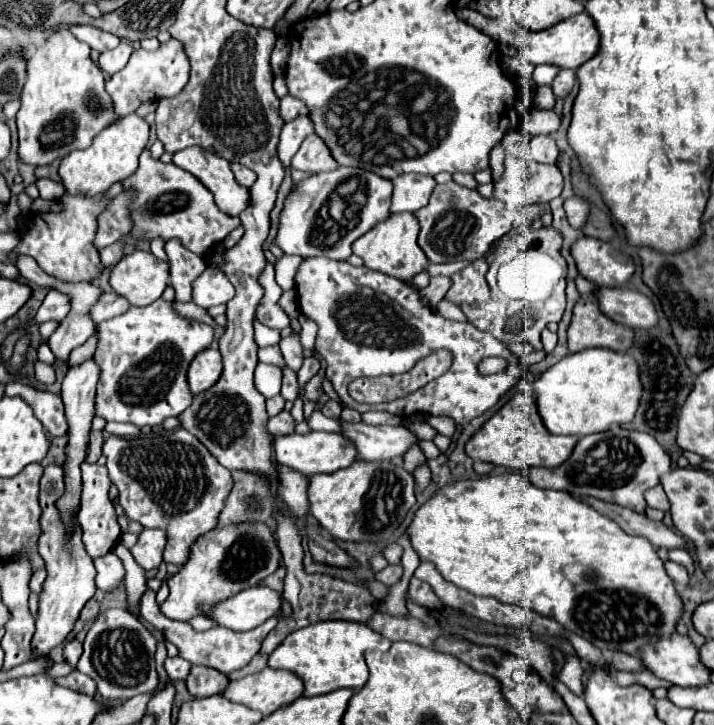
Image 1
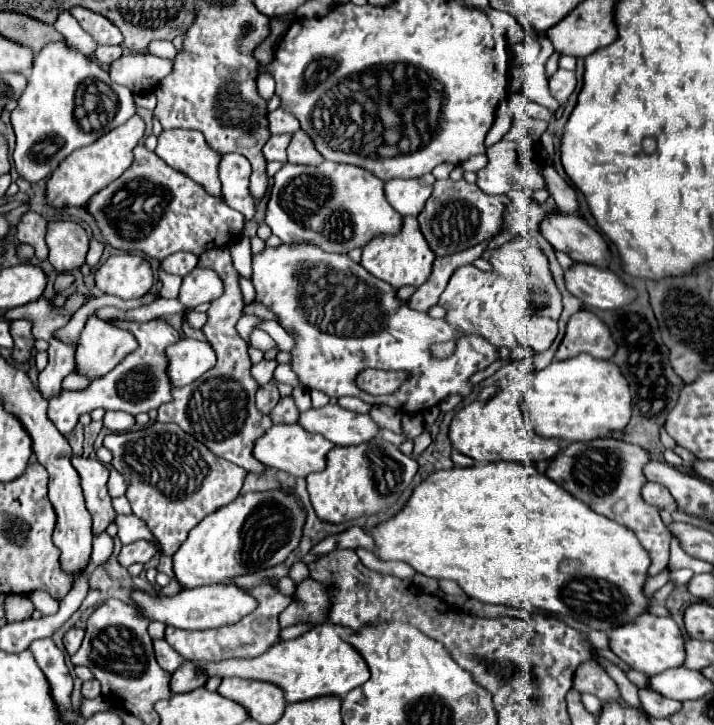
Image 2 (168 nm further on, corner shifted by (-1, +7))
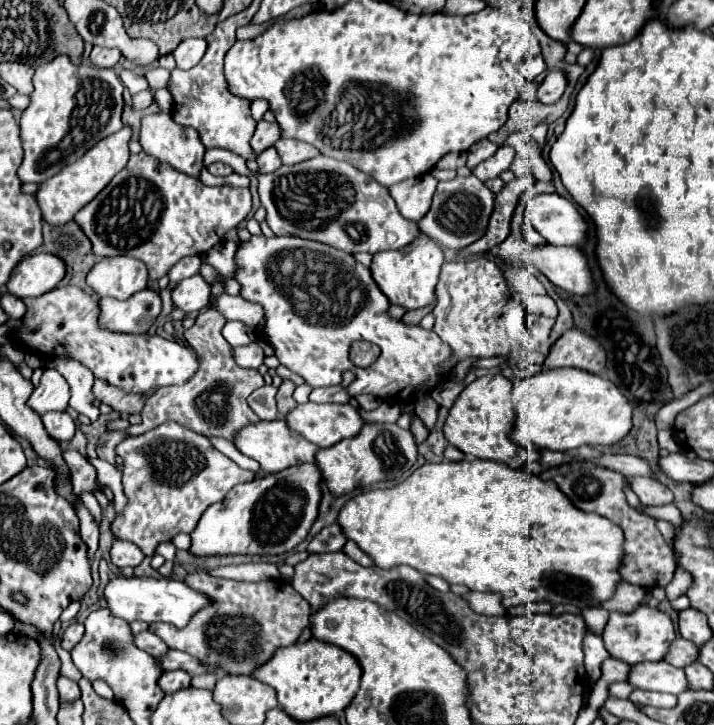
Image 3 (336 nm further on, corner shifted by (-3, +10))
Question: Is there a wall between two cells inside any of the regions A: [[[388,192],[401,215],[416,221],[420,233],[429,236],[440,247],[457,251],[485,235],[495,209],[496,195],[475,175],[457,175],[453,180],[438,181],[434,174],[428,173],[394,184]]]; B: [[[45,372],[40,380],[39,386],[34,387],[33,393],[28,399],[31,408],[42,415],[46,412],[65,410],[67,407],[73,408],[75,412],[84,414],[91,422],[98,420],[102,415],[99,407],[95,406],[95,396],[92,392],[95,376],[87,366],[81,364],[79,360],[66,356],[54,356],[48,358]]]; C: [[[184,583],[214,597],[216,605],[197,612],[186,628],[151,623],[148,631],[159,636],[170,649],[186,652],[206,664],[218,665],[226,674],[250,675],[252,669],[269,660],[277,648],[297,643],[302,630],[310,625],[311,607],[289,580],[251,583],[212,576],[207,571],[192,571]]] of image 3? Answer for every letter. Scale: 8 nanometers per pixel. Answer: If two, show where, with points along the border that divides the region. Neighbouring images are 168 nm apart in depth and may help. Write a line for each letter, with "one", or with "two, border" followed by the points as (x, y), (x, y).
A: two, border (438, 181), (431, 197), (430, 207), (416, 221)
B: two, border (46, 368), (54, 367), (68, 384), (68, 406)
C: one

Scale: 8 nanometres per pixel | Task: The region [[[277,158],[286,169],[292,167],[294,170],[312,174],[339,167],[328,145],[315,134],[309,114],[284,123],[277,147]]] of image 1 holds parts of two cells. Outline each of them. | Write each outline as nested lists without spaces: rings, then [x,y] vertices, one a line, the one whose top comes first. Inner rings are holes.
[[[309,114],[300,115],[288,123],[284,123],[277,147],[277,158],[286,169],[291,167],[291,159],[309,134],[315,133]]]
[[[315,133],[309,134],[292,156],[291,167],[312,174],[336,170],[338,162],[332,157],[328,145]]]

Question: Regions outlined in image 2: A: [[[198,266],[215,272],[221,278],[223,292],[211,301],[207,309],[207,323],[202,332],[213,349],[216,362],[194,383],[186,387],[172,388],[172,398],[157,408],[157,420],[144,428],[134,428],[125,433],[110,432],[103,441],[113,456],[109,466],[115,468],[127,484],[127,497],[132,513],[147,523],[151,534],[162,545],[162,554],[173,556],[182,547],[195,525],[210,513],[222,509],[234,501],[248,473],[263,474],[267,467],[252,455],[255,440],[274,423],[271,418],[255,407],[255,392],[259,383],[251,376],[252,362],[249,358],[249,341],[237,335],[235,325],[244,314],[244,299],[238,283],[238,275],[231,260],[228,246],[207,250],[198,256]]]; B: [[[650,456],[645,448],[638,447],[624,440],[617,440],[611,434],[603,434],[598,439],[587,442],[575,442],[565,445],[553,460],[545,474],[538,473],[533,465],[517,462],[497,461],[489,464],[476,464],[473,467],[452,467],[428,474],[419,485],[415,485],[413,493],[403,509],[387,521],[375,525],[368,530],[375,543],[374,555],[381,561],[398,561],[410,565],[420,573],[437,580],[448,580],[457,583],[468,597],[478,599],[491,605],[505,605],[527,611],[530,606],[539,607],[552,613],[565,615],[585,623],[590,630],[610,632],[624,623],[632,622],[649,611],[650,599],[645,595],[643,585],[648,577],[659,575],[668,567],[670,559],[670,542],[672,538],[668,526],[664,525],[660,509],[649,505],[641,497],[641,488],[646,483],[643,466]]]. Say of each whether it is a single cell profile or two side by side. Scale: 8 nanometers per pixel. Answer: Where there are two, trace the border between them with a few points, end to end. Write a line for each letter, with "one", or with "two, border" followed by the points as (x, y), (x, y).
A: two, border (156, 422), (172, 422), (180, 426), (215, 454), (241, 466), (248, 472)
B: two, border (544, 474), (591, 509), (624, 524), (650, 558), (648, 576)

